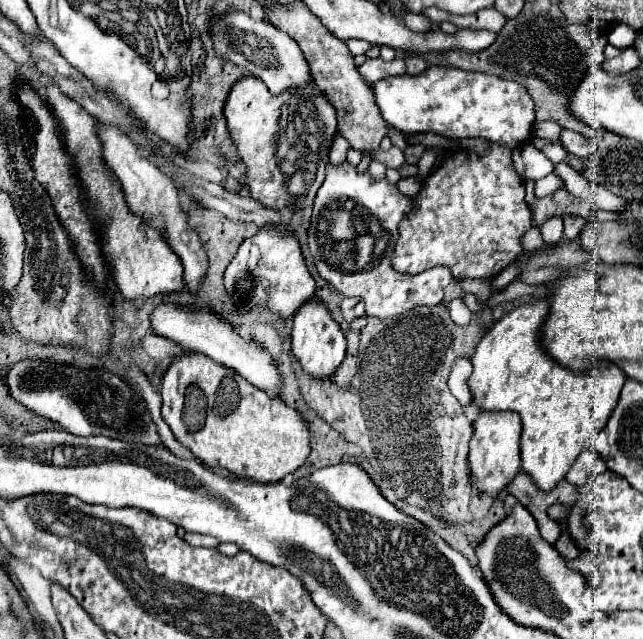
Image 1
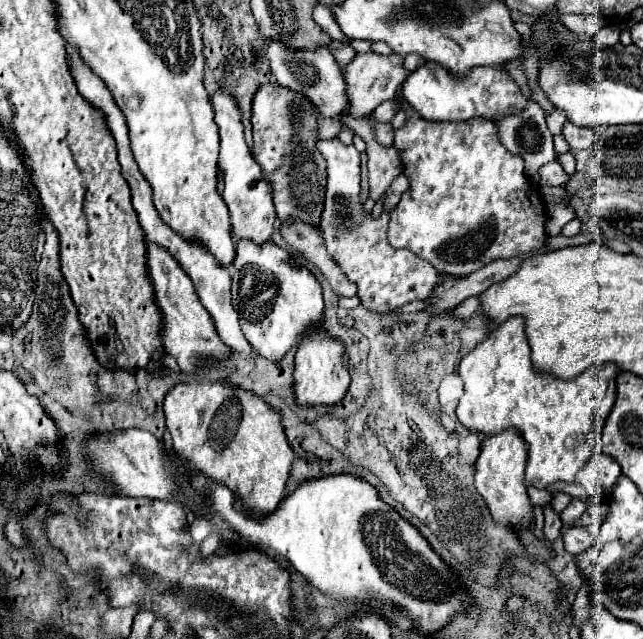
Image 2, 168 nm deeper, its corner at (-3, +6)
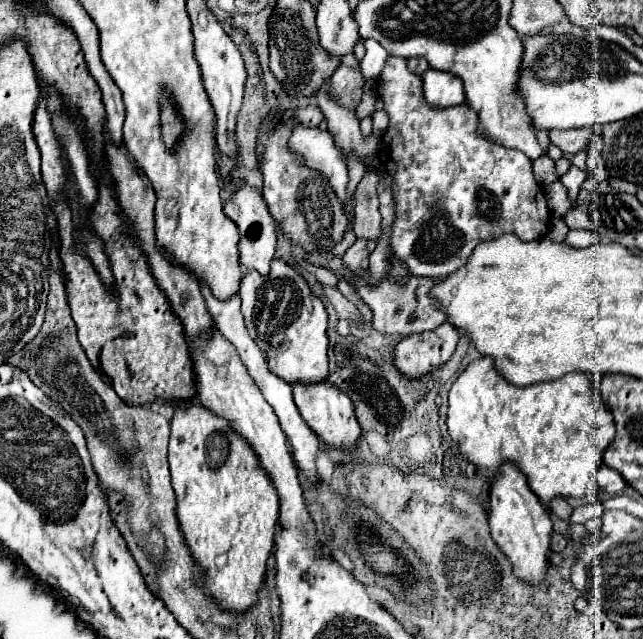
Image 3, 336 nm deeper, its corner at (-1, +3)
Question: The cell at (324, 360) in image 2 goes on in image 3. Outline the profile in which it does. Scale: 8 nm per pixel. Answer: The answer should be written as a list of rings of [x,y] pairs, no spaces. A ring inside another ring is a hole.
[[[318,381],[318,383],[292,383],[292,391],[294,391],[294,403],[302,419],[322,441],[340,449],[356,447],[356,441],[362,431],[354,415],[354,405],[342,389],[336,389],[336,385],[332,385],[330,381]]]

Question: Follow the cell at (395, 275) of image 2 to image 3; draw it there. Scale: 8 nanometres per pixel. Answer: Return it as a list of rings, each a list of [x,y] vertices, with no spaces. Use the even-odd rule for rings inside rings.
[[[296,125],[292,131],[292,137],[288,141],[290,151],[300,153],[306,159],[306,165],[320,171],[322,175],[328,177],[336,197],[340,203],[346,203],[348,199],[348,165],[344,161],[342,151],[338,149],[336,141],[328,131],[320,131]]]

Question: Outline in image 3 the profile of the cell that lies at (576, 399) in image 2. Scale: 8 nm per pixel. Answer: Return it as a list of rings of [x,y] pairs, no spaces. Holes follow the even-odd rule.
[[[492,357],[472,361],[454,381],[448,393],[448,433],[458,443],[466,461],[476,467],[486,467],[488,477],[494,477],[504,461],[514,461],[526,475],[530,489],[548,503],[552,497],[584,497],[590,473],[602,465],[602,453],[614,437],[614,421],[606,401],[590,391],[592,383],[586,373],[568,373],[556,381],[530,387],[514,387],[496,369]]]

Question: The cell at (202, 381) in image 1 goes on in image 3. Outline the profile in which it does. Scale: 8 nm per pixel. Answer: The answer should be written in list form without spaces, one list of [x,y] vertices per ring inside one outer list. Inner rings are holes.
[[[174,405],[174,417],[170,421],[168,463],[170,463],[170,473],[172,473],[172,487],[174,487],[176,499],[178,499],[176,515],[178,515],[178,521],[180,521],[180,529],[184,533],[184,539],[186,539],[188,547],[192,549],[194,559],[206,569],[206,589],[208,589],[208,593],[212,597],[216,597],[224,609],[230,609],[230,611],[248,609],[256,601],[258,587],[260,587],[260,583],[264,579],[264,573],[266,573],[266,561],[268,561],[268,557],[272,553],[272,547],[274,547],[274,533],[276,533],[276,521],[278,521],[278,493],[276,493],[276,487],[272,485],[272,481],[268,481],[268,473],[264,473],[264,469],[260,469],[260,461],[256,461],[256,455],[252,453],[252,449],[248,449],[248,443],[244,441],[244,437],[240,437],[240,433],[232,433],[232,429],[228,429],[228,421],[224,421],[224,417],[216,417],[216,413],[212,413],[210,409],[204,409],[202,405],[188,405],[188,407]]]

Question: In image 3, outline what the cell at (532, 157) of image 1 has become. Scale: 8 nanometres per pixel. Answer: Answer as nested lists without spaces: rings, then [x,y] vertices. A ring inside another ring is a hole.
[[[574,165],[560,177],[562,185],[564,185],[568,191],[580,191],[580,185],[584,183],[584,179],[586,179],[586,173],[580,171],[580,169],[574,167]]]

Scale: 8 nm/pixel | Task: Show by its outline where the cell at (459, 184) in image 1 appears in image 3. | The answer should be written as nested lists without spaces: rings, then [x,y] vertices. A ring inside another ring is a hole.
[[[388,57],[388,63],[386,63],[386,67],[384,67],[384,71],[380,73],[380,79],[378,79],[378,95],[384,101],[384,111],[390,117],[388,129],[386,129],[386,133],[382,137],[382,145],[380,145],[380,161],[382,161],[384,169],[388,173],[392,173],[394,199],[398,203],[398,207],[396,207],[396,223],[394,223],[394,229],[392,229],[392,243],[390,245],[392,245],[392,255],[396,259],[404,261],[412,275],[442,279],[446,275],[456,273],[456,269],[460,269],[460,265],[466,265],[468,257],[472,255],[476,245],[480,245],[484,241],[492,241],[492,239],[498,239],[502,235],[516,235],[522,241],[536,241],[536,239],[540,239],[540,237],[544,237],[548,233],[550,213],[548,213],[548,207],[546,207],[546,195],[544,195],[542,187],[536,183],[536,179],[532,175],[532,161],[524,153],[520,153],[516,149],[506,149],[506,147],[500,147],[500,145],[480,137],[480,133],[478,133],[478,117],[476,117],[474,109],[470,109],[468,105],[458,105],[454,109],[452,107],[450,109],[434,109],[434,107],[426,105],[424,99],[422,99],[422,81],[420,81],[420,77],[412,75],[408,71],[406,59],[402,59],[402,57]]]

